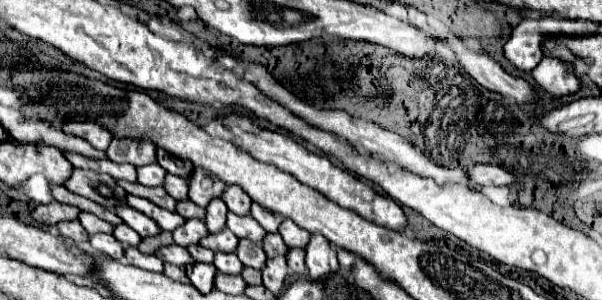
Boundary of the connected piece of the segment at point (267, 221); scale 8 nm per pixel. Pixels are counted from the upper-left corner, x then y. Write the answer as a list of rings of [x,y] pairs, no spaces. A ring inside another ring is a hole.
[[[253,203],[253,205],[251,205],[251,217],[255,217],[255,219],[259,221],[259,225],[261,225],[265,231],[269,231],[269,233],[277,233],[277,229],[279,229],[279,225],[281,225],[281,221],[283,221],[283,217],[281,217],[279,213],[269,211],[269,209],[261,207],[259,203]]]

